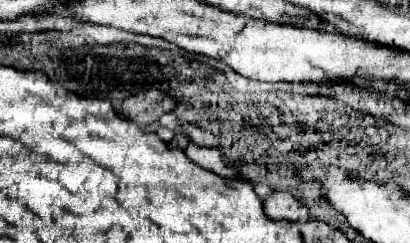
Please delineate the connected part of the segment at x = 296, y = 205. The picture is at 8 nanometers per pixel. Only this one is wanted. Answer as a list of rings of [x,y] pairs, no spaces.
[[[275,191],[271,197],[263,199],[263,207],[267,217],[275,221],[297,223],[299,219],[309,217],[309,209],[303,203],[299,203],[291,193],[283,193],[283,191]]]

